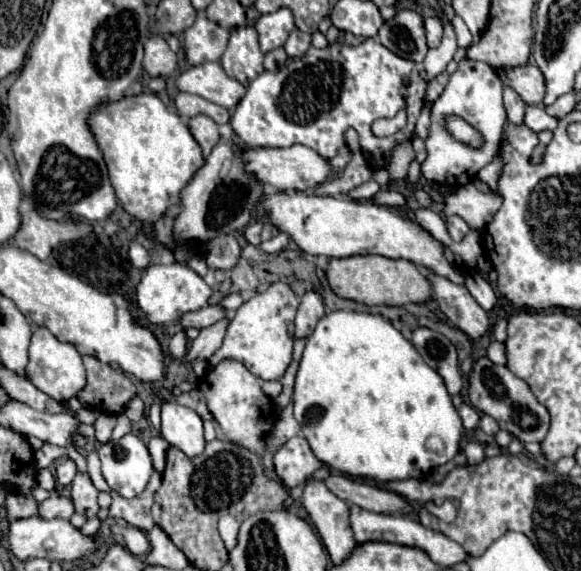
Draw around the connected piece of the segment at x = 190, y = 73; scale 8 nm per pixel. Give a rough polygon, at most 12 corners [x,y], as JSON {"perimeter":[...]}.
{"perimeter":[[221,63],[189,67],[175,79],[179,91],[227,109],[245,87]]}

